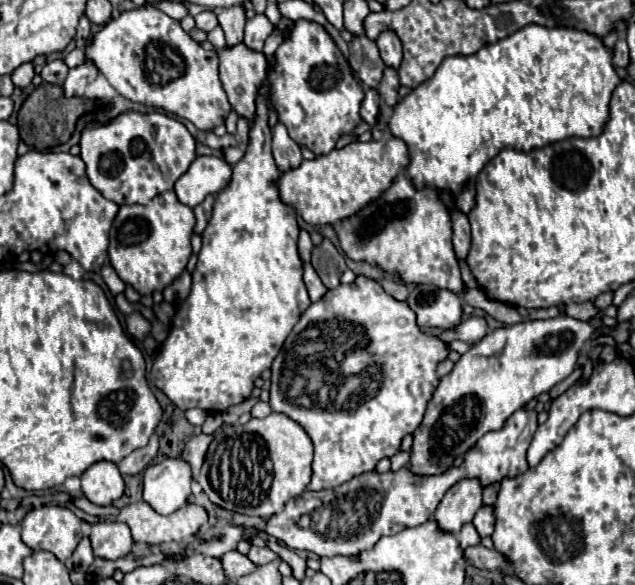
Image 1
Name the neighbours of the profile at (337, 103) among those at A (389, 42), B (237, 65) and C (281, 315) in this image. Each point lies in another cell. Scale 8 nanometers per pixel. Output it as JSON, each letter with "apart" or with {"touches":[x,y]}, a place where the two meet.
{"A":"apart","B":{"touches":[268,69]},"C":{"touches":[270,91]}}

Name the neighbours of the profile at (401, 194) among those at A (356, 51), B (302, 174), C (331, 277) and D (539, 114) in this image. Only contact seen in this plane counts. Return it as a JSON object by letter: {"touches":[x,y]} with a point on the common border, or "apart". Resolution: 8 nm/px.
{"A":"apart","B":{"touches":[370,201]},"C":{"touches":[340,251]},"D":{"touches":[443,205]}}

